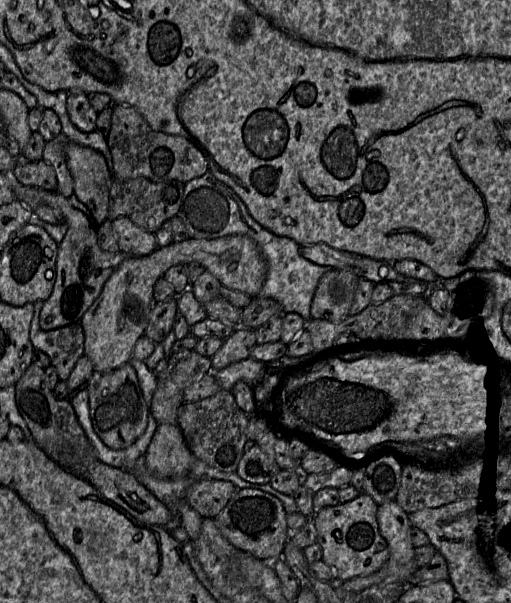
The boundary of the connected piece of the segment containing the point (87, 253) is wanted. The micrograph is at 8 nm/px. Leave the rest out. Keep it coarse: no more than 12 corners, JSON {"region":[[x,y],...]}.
{"region":[[56,191],[44,204],[68,227],[53,289],[39,314],[49,331],[80,321],[130,255],[102,250],[97,226]]}

